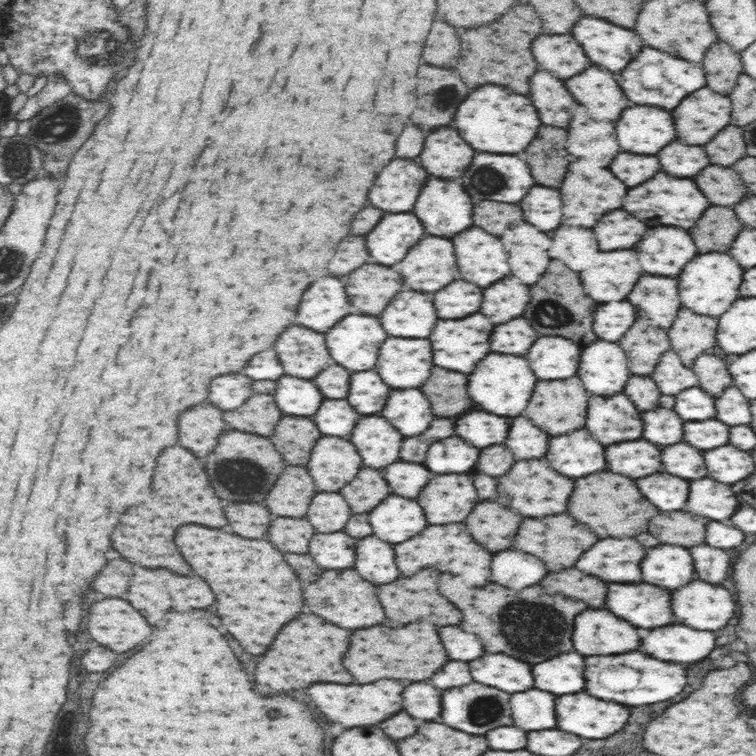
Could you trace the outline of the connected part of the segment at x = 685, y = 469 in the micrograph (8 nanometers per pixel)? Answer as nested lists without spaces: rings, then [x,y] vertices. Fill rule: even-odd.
[[[686,442],[666,446],[662,450],[662,462],[664,462],[666,472],[686,478],[686,480],[696,480],[696,478],[708,476],[708,468],[704,466],[702,452]]]

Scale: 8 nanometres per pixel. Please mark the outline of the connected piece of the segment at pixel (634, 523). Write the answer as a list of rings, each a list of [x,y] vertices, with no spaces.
[[[598,472],[598,474],[592,474],[588,478],[580,478],[574,482],[576,484],[574,484],[574,494],[568,502],[568,512],[578,522],[590,526],[590,530],[600,538],[608,538],[608,536],[612,536],[612,538],[626,538],[626,536],[636,538],[638,534],[648,530],[648,522],[652,520],[650,514],[654,514],[654,516],[658,514],[656,506],[652,506],[640,494],[636,482],[626,478],[626,476],[612,474],[612,472]]]

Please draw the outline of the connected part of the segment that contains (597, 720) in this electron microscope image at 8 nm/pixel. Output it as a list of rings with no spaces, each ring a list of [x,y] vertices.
[[[580,692],[560,696],[556,700],[556,716],[560,730],[600,740],[622,730],[630,718],[630,710],[616,702],[600,702],[598,698]]]

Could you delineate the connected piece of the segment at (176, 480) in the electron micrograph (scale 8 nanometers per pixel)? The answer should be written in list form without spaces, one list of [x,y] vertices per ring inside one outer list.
[[[172,446],[166,448],[156,466],[156,478],[152,480],[152,496],[140,508],[130,508],[124,512],[120,530],[114,534],[116,550],[134,564],[148,568],[168,568],[180,576],[190,574],[190,568],[174,544],[176,528],[184,524],[202,524],[208,528],[220,528],[228,524],[222,508],[222,500],[216,498],[204,464],[186,448]]]

